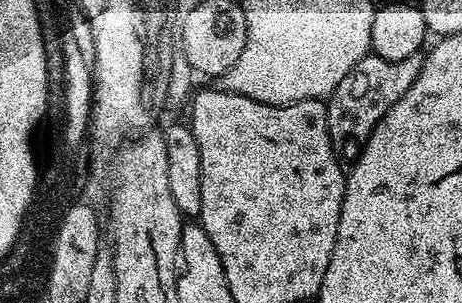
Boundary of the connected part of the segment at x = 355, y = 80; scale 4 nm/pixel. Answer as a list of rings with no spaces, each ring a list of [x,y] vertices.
[[[422,52],[409,55],[409,59],[390,61],[374,55],[361,58],[357,67],[337,83],[331,96],[326,98],[327,130],[335,156],[343,163],[354,163],[359,158],[363,144],[369,139],[371,132],[377,127],[384,115],[413,87],[417,75],[423,66],[424,54]]]

